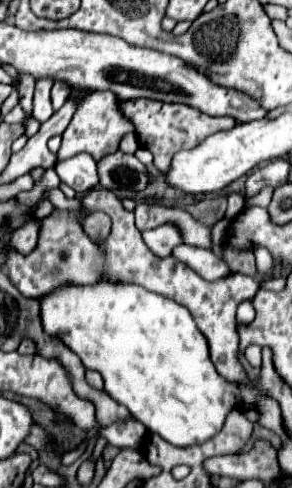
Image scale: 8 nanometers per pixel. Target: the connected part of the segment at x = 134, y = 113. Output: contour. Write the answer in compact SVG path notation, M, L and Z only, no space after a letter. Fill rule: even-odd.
M128 99L120 101L122 115L134 125L134 133L138 137L138 143L152 151L154 165L162 171L170 163L170 155L174 155L178 149L192 149L198 145L198 141L204 141L210 133L218 133L224 129L234 127L236 123L230 121L230 117L206 117L204 113L198 113L198 109L190 109L188 105L170 105L156 99Z

